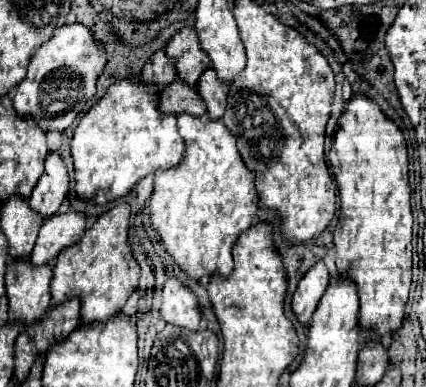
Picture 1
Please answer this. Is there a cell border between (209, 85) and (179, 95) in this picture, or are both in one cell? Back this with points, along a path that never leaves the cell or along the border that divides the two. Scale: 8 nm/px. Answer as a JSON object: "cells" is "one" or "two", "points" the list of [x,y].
{"cells":"two","points":[[197,87],[199,97],[202,97],[203,103],[205,103],[207,108],[206,116]]}

